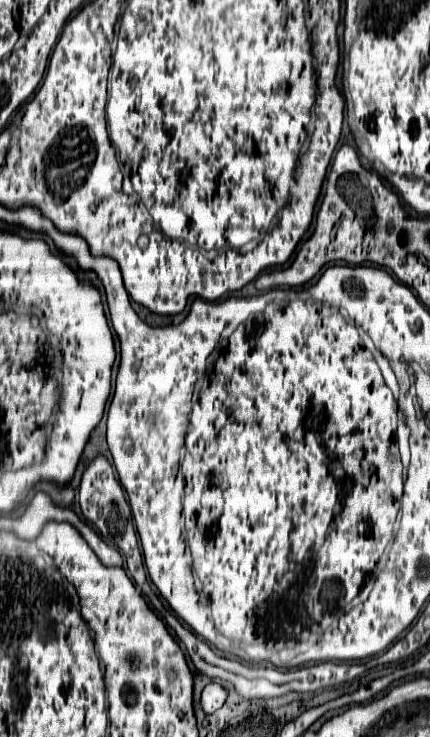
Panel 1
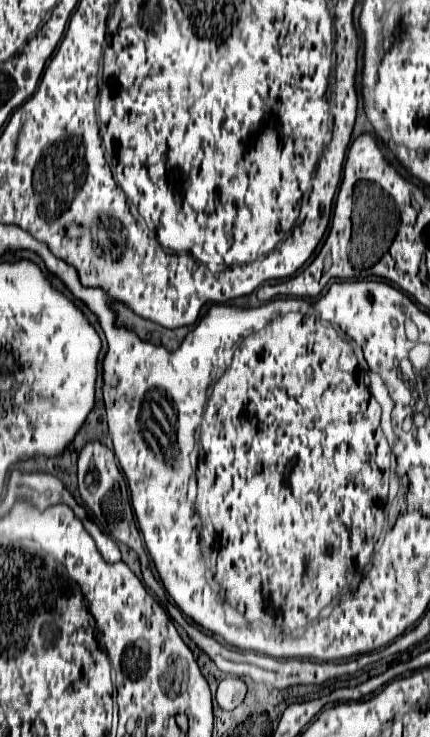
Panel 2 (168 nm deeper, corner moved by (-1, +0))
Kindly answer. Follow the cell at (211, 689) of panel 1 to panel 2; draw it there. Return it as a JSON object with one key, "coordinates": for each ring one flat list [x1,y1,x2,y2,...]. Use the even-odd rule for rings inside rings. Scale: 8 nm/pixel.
{"coordinates":[[227,677,219,683,217,687,217,693,215,693,215,701,221,709,225,711,231,711,235,709,243,699,245,699,245,683,243,679,237,679,237,677]]}

